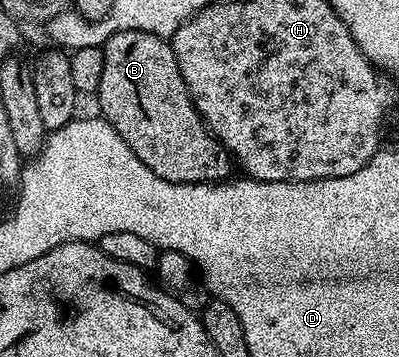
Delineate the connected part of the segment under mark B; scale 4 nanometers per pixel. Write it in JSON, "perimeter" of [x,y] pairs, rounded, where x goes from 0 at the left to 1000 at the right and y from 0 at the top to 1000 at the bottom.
{"perimeter":[[[311,84],[288,90],[258,120],[258,202],[238,283],[253,294],[251,328],[318,392],[318,415],[409,504],[479,515],[481,510],[561,510],[589,476],[589,457],[571,420],[534,384],[514,333],[489,303],[474,266],[459,202],[449,202],[449,168],[439,168],[431,126],[416,109],[378,90]]]}

